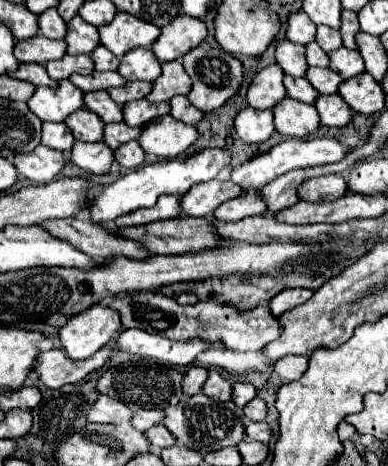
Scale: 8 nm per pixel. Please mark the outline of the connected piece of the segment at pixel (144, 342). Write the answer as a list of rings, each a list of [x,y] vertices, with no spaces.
[[[129,328],[123,330],[117,348],[137,354],[143,358],[153,358],[159,364],[169,364],[169,366],[189,366],[195,362],[197,354],[207,352],[209,348],[225,348],[215,342],[205,342],[201,338],[189,340],[189,342],[173,342],[161,334],[149,334],[141,328]]]

